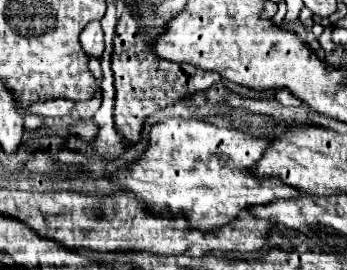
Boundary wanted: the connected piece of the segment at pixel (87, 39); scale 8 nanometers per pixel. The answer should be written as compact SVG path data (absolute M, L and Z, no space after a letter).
M90 22L84 32L80 34L80 42L82 42L82 48L86 54L92 54L92 56L98 56L104 52L104 34L102 34L102 26L100 22Z

